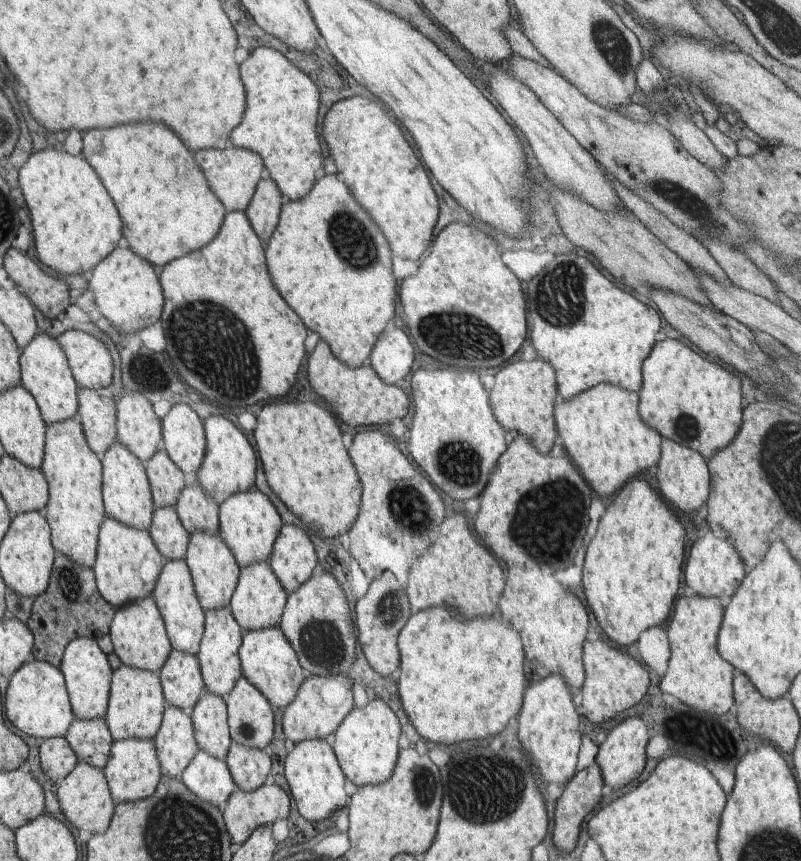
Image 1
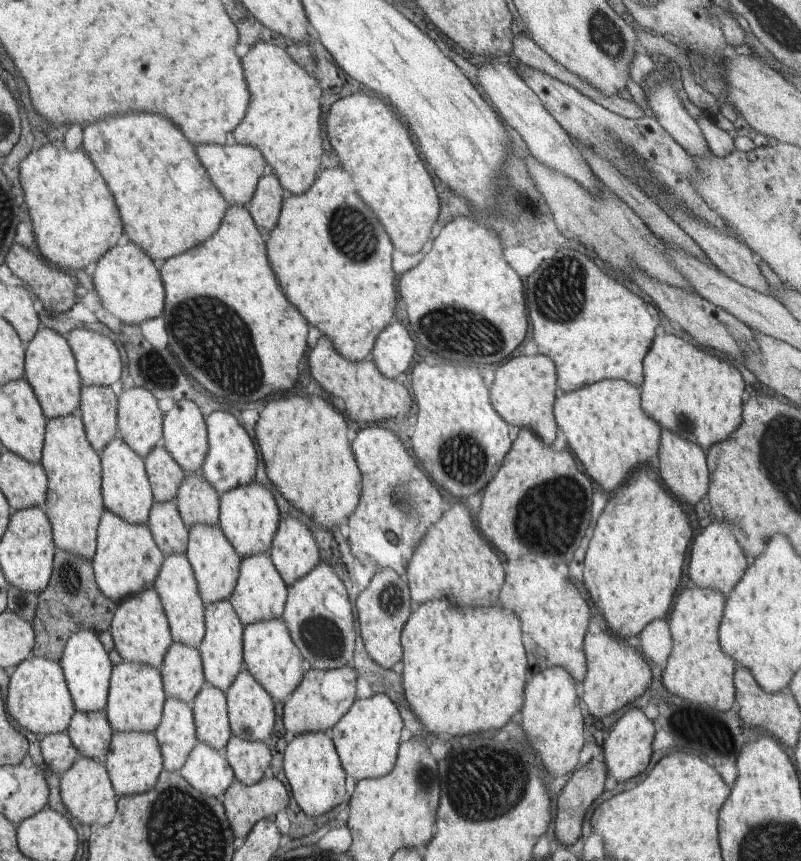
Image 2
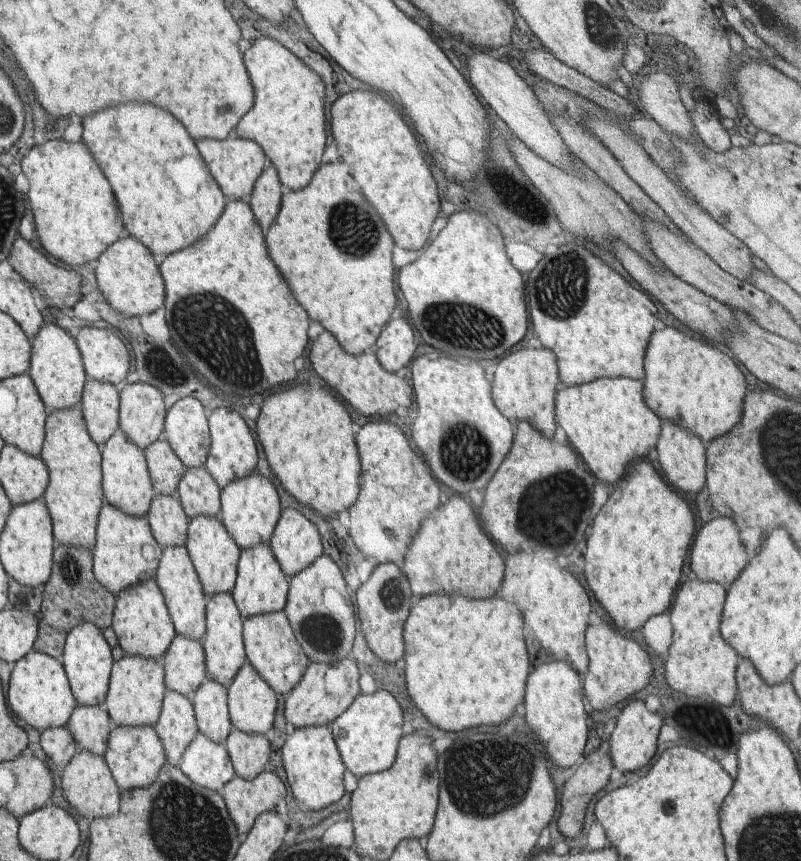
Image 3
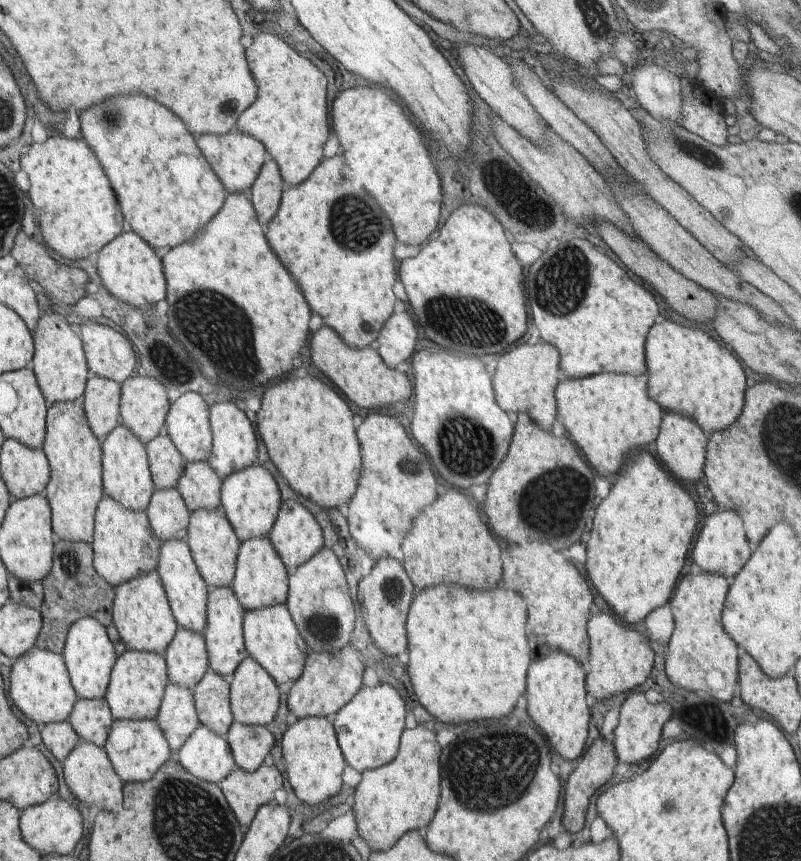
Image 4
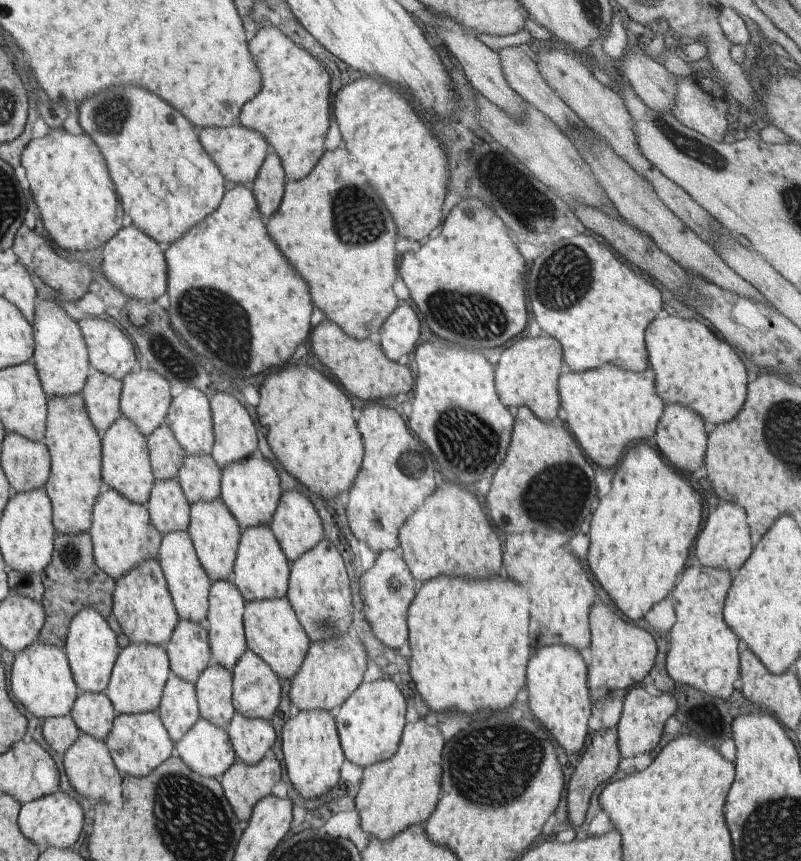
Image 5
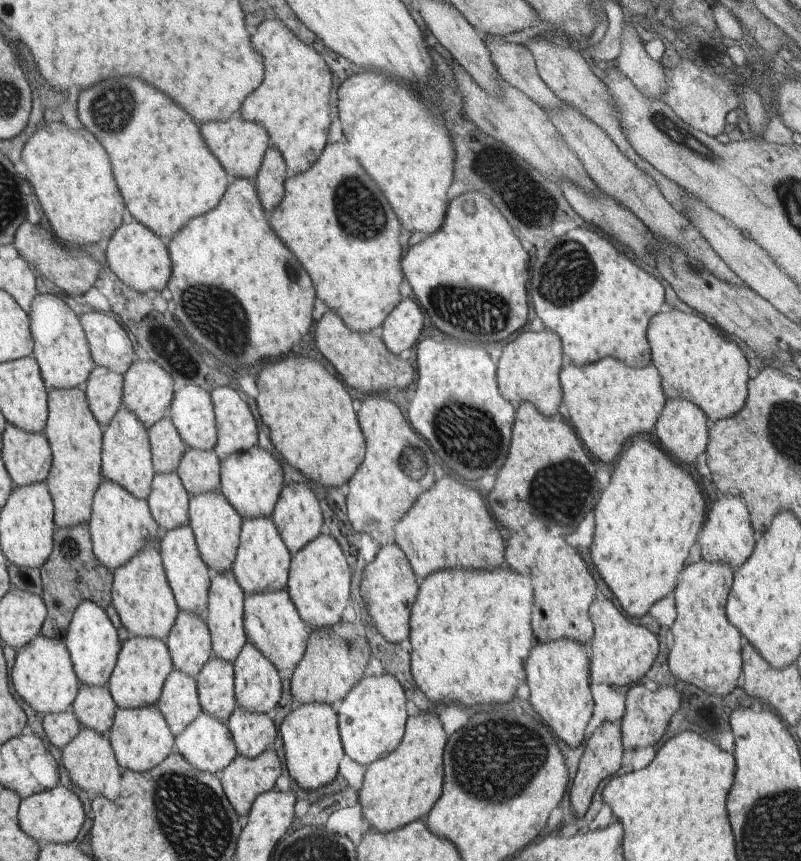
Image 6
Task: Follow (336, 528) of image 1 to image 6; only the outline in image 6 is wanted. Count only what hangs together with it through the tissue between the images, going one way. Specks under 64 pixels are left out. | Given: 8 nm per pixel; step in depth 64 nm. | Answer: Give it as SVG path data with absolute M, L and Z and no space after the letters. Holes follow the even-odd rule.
M293 354L278 362L270 362L255 380L259 390L258 412L262 422L270 429L270 440L274 448L292 468L308 477L310 484L342 487L355 476L356 469L365 457L366 443L359 420L352 406L352 398L344 384L320 362L309 359L305 354Z

